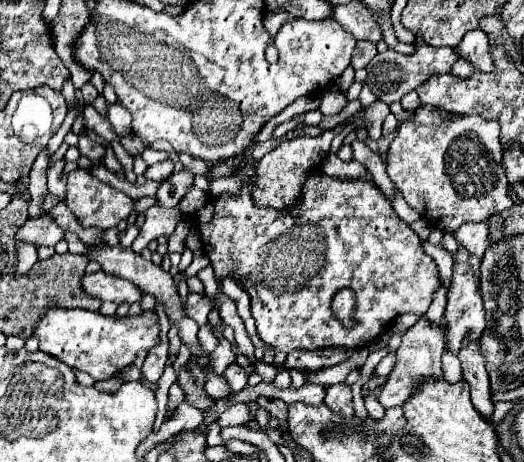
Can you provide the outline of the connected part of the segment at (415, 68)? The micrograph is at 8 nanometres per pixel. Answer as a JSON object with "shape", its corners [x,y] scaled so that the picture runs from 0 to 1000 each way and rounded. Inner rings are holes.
{"shape":[[[803,97],[796,102],[792,119],[765,119],[750,106],[739,106],[735,115],[719,115],[708,136],[700,141],[700,184],[708,188],[708,197],[719,206],[723,219],[735,223],[750,223],[750,219],[765,219],[765,210],[788,193],[796,193],[807,175],[815,175],[826,162],[849,162],[861,154],[861,145],[868,141],[868,132],[876,128],[876,115],[868,102],[823,102],[823,97]]]}

